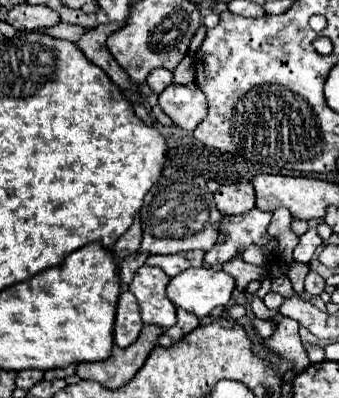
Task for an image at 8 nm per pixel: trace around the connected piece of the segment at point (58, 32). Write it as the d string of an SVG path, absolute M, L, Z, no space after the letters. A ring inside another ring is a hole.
M56 24L56 26L50 26L49 28L40 28L38 32L54 36L54 38L64 38L64 40L70 40L70 42L78 42L80 36L86 32L86 28L72 26L72 24Z

